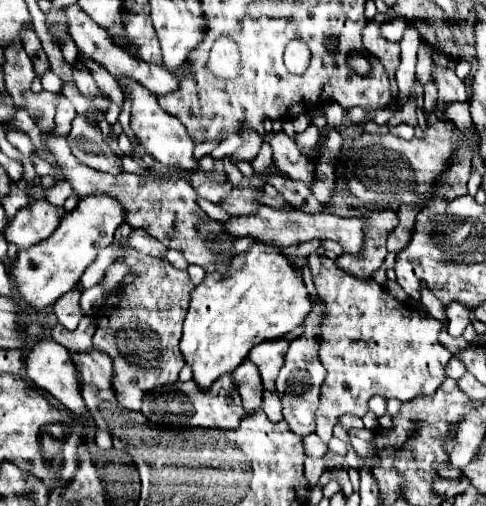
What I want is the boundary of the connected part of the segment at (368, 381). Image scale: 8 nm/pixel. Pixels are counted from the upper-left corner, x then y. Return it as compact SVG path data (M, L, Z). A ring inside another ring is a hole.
M313 253L309 255L309 267L317 293L329 309L329 317L325 317L325 341L319 349L327 377L321 385L321 407L316 411L317 435L328 443L339 417L347 413L363 417L367 401L373 395L395 397L399 401L433 395L445 379L445 365L453 357L437 341L441 321L399 303L373 279L359 279L337 269L329 257Z

